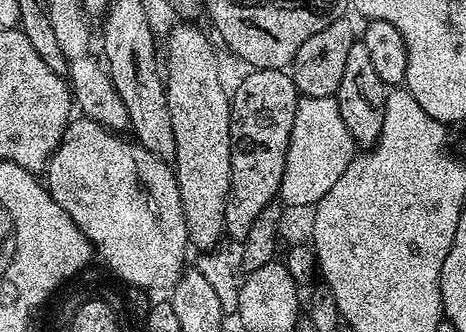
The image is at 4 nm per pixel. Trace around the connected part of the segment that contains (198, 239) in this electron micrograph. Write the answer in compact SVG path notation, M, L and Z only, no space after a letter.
M181 21L178 27L173 27L169 31L169 40L163 43L163 47L169 50L169 56L163 59L163 82L165 84L165 96L167 97L167 109L171 113L171 129L175 129L175 174L177 184L179 185L179 201L183 201L183 221L187 225L189 242L197 251L212 252L220 239L226 238L225 234L225 210L227 209L227 197L229 196L229 186L231 185L231 121L229 120L229 105L231 97L223 91L222 83L218 80L218 66L216 64L216 53L218 48L213 45L212 41L204 35L197 27L189 21Z

